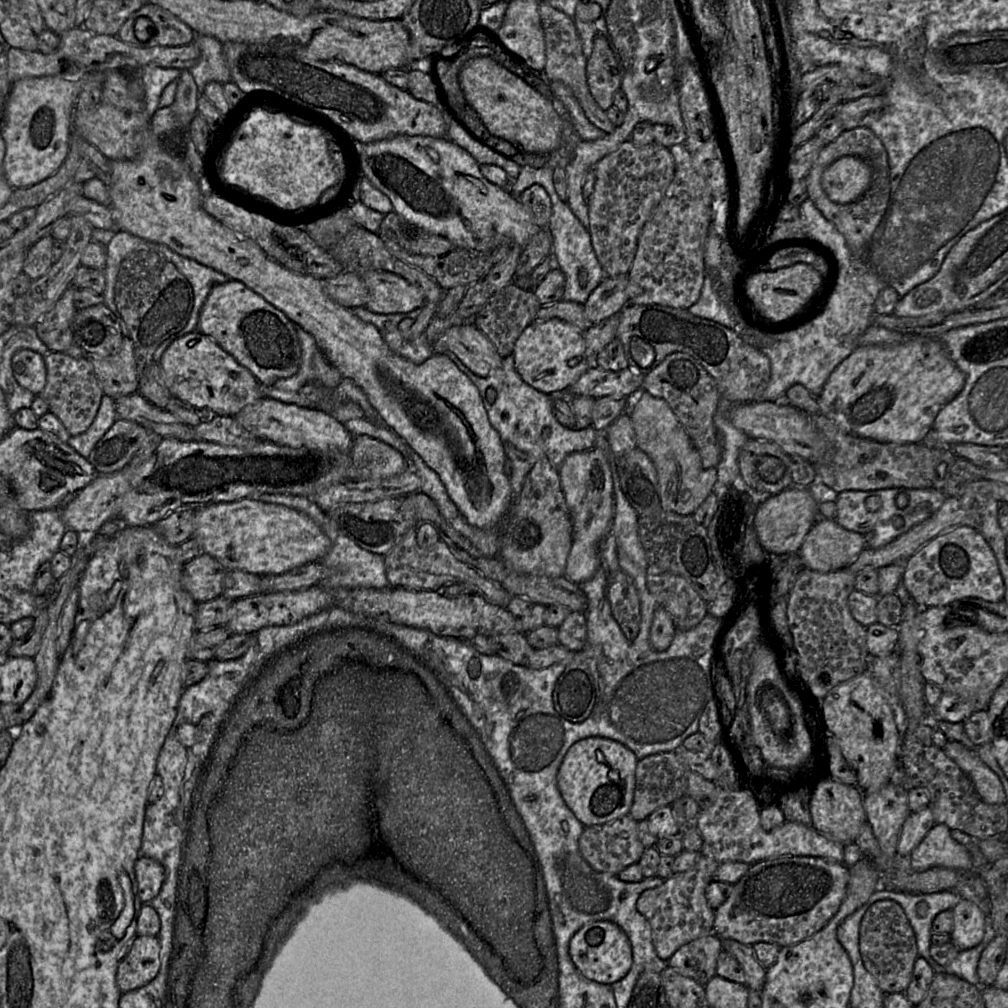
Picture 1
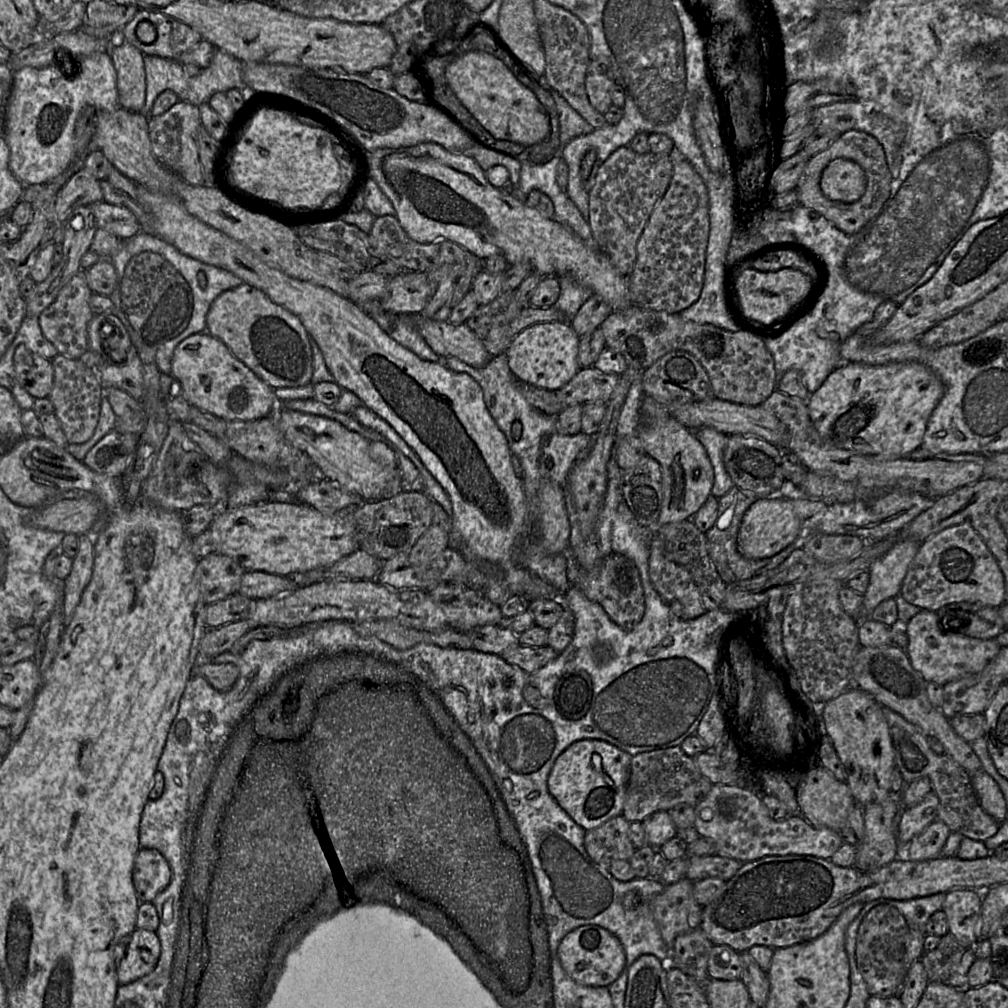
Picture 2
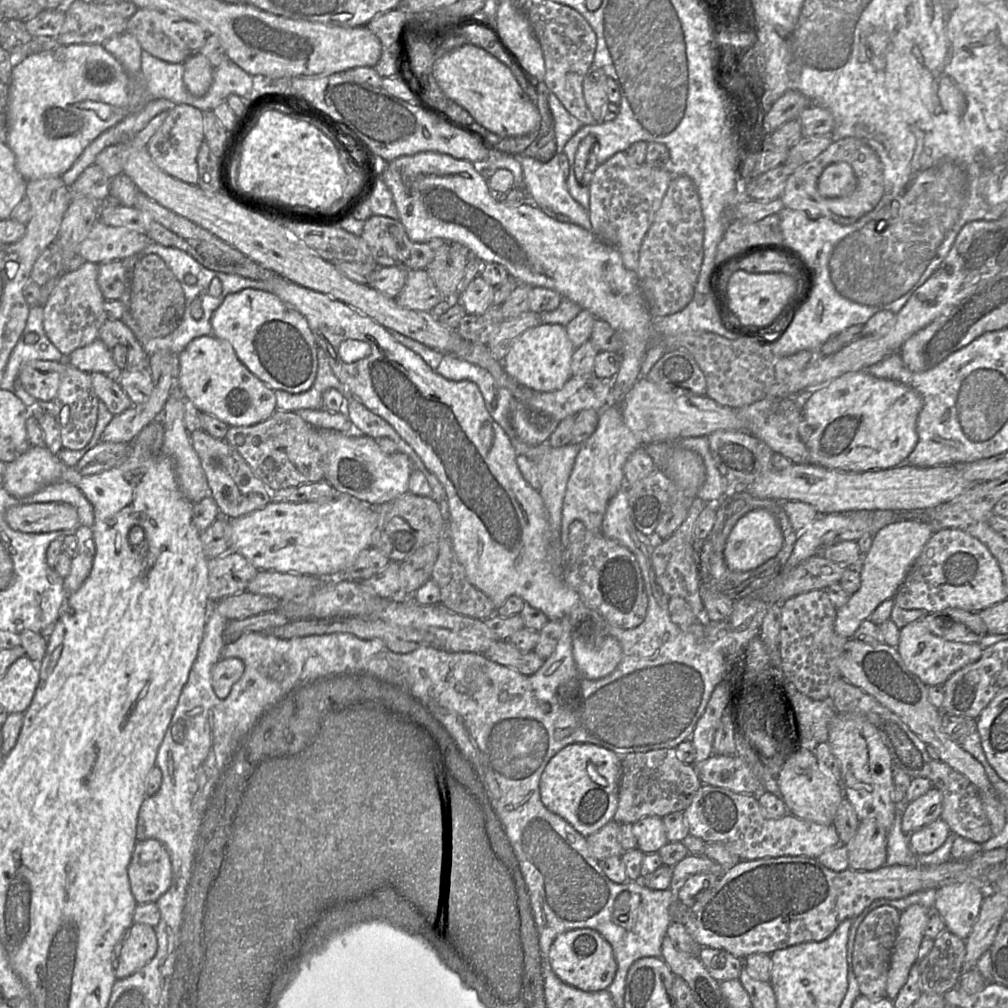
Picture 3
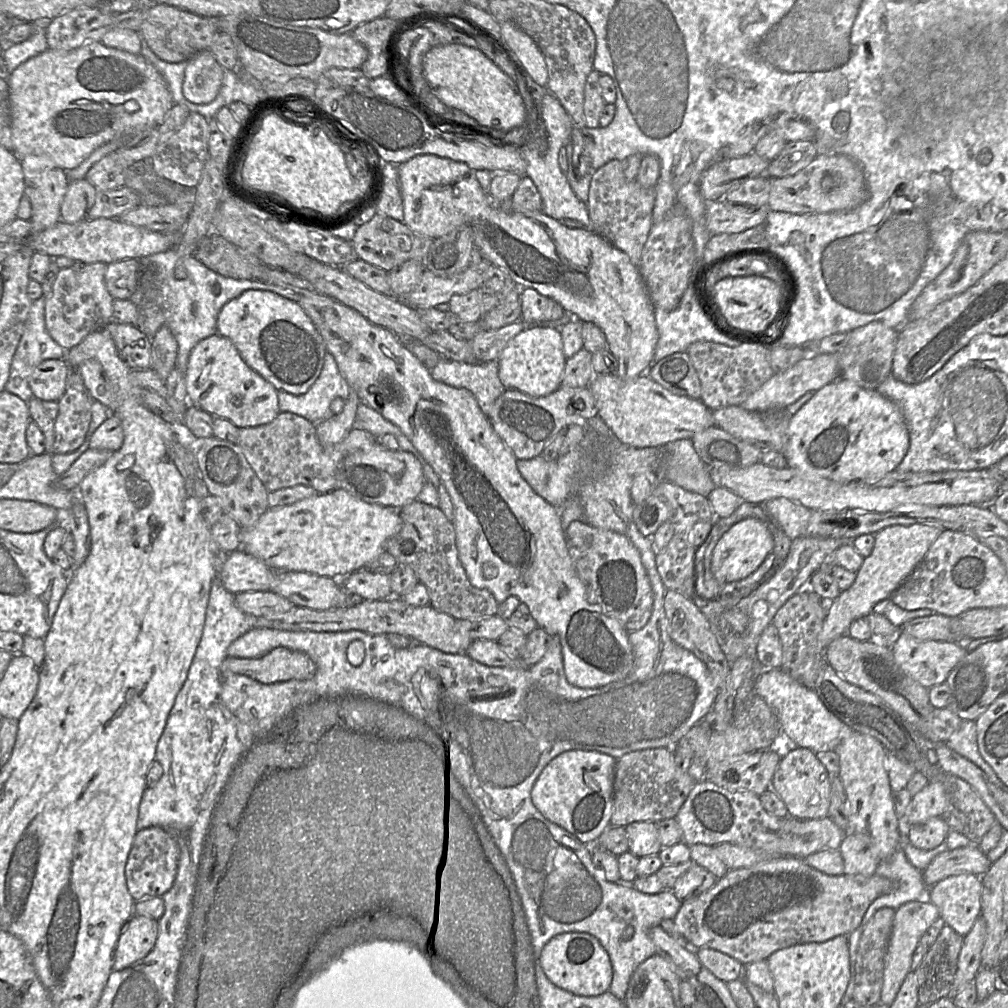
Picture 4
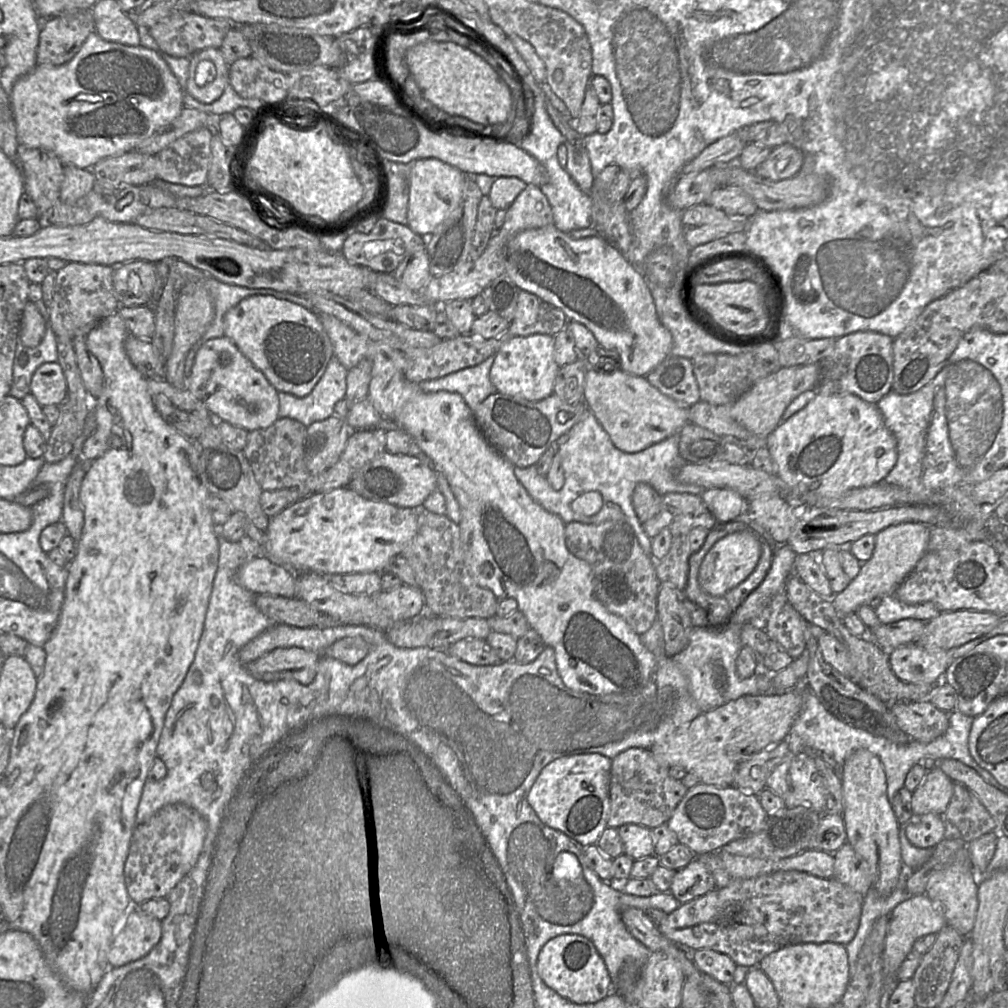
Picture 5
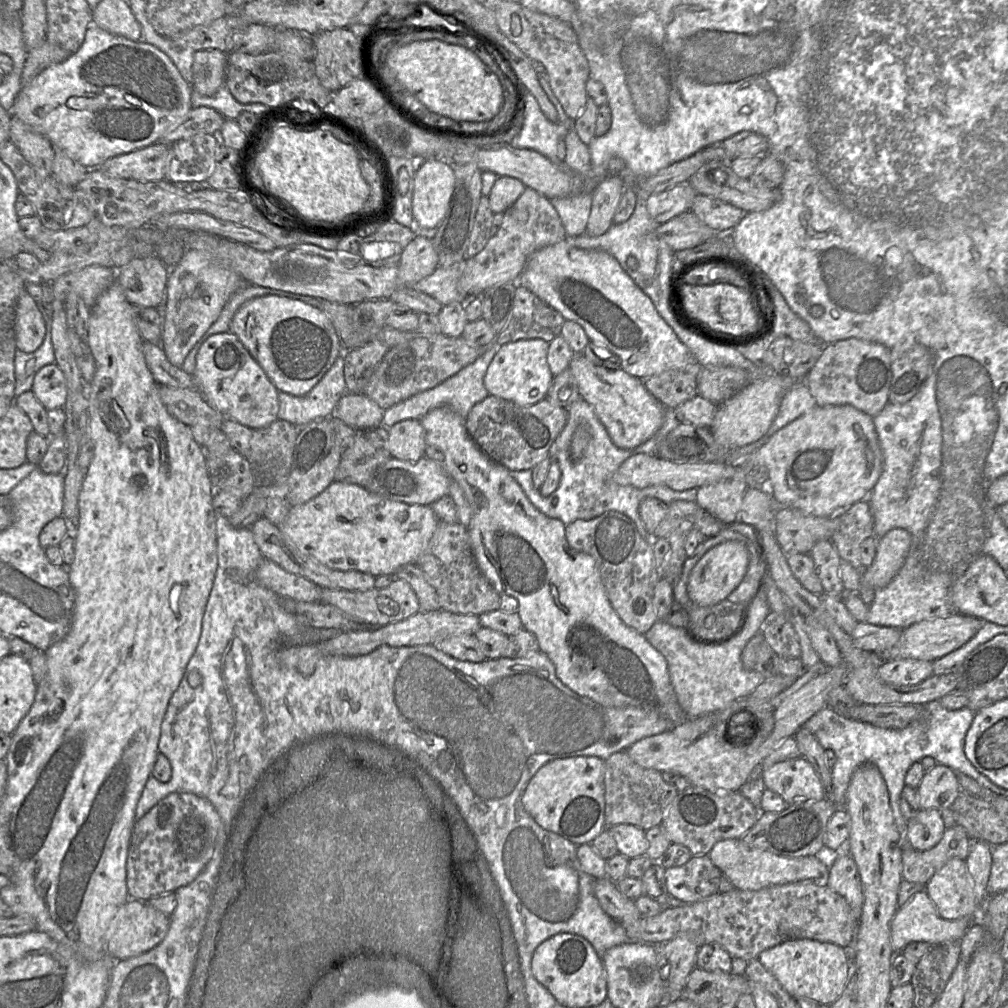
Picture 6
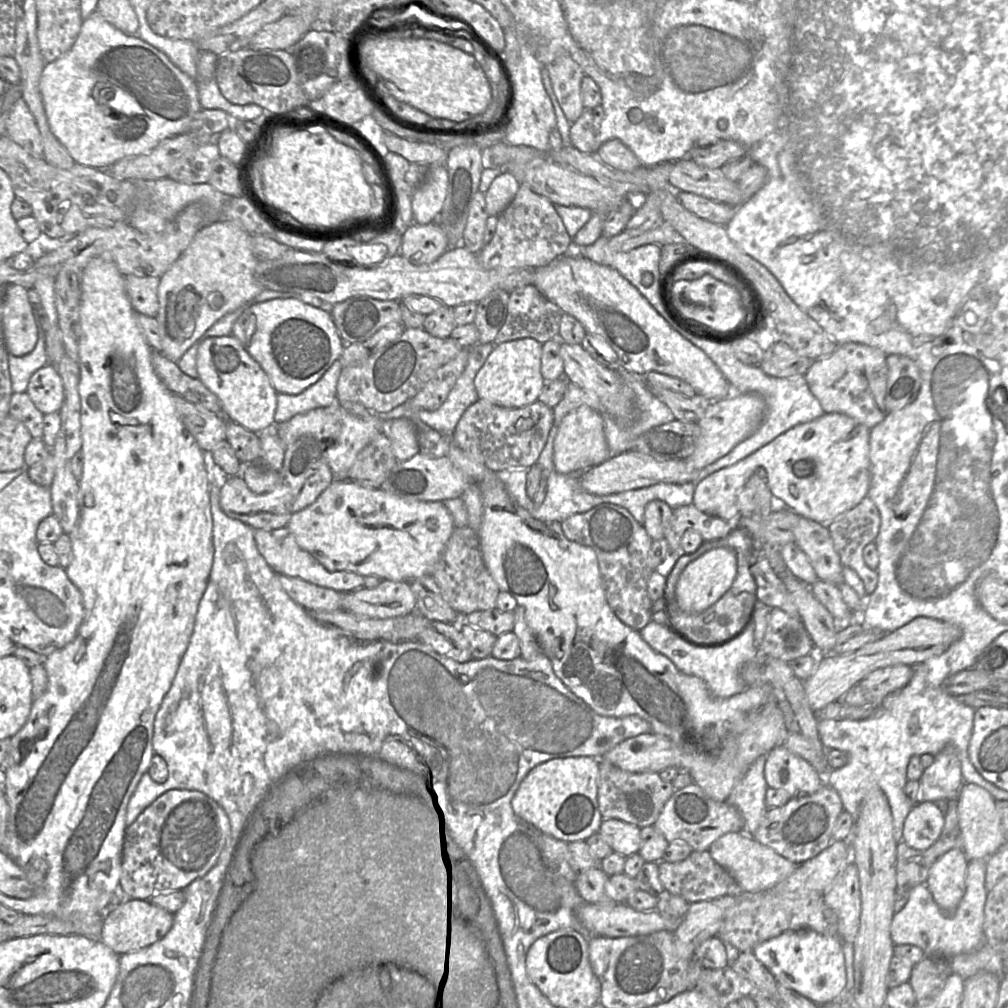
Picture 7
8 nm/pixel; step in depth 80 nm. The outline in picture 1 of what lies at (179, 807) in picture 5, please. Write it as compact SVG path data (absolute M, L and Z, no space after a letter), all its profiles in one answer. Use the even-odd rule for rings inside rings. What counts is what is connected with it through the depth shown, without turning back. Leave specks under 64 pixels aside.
M140 855L135 862L135 874L141 902L151 902L160 892L165 880L163 865L155 859Z

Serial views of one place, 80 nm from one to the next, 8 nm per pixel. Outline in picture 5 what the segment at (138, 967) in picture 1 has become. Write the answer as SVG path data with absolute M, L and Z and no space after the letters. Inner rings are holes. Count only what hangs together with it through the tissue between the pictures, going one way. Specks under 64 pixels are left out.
M137 907L132 909L109 948L109 967L119 967L144 957L157 945L161 935L161 920Z

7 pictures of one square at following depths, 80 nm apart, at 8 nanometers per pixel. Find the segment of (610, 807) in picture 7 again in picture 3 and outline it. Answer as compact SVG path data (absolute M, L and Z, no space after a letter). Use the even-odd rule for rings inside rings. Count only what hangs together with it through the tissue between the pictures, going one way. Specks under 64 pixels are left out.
M676 748L629 753L621 758L618 805L612 818L619 824L634 823L647 816L663 818L669 813L683 811L703 784L695 767L677 758Z

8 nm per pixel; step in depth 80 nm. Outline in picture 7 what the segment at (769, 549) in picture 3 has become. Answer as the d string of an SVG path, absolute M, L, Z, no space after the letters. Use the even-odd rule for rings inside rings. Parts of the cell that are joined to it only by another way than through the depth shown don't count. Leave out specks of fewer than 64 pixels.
M715 548L689 563L681 573L676 589L676 601L685 612L700 613L728 592L737 575L737 555L729 548Z

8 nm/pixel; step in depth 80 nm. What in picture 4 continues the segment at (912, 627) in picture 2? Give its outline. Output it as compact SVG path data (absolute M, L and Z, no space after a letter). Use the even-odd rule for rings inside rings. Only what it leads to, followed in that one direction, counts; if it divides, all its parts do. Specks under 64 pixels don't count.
M898 632L892 651L899 668L927 689L945 683L952 669L969 653L963 645L955 642L918 640L904 632Z

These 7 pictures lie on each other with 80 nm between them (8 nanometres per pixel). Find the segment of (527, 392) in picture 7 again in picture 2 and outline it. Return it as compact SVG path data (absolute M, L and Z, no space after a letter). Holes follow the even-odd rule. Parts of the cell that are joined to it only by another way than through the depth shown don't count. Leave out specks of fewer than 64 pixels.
M567 321L537 323L512 339L506 350L508 365L518 380L555 392L565 386L580 370L579 343L580 337Z

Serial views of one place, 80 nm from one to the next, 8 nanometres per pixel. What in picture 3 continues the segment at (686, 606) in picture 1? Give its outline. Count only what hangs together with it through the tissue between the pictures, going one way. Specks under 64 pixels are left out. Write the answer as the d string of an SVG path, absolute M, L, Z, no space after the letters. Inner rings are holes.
M696 497L688 511L684 522L665 541L655 545L652 554L652 564L656 580L666 596L681 597L691 607L697 616L704 616L704 605L700 596L700 571L695 562L695 550L699 551L701 542L695 541L694 526L701 512L708 505L704 500Z

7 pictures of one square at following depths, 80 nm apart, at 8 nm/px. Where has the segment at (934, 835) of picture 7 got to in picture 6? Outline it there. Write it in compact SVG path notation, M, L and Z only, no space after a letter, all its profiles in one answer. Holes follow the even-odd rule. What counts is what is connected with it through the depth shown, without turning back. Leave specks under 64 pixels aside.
M919 809L906 823L907 840L918 851L937 845L945 830L941 812L936 809Z

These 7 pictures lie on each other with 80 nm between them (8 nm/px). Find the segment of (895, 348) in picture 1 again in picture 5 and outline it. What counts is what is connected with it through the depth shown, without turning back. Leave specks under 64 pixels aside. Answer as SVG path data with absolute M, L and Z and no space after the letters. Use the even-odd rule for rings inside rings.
M817 394L816 397L812 401L810 401L803 409L798 411L796 414L794 414L792 417L790 417L787 421L780 423L775 428L775 430L767 437L766 448L769 450L773 460L775 461L775 463L777 465L776 475L790 488L790 491L791 491L790 494L779 494L779 495L794 495L796 497L800 497L800 499L804 501L804 504L806 506L815 506L818 499L836 498L836 497L842 496L843 494L850 491L851 489L860 488L860 487L867 487L867 486L871 486L871 485L879 483L880 481L885 479L885 477L893 469L893 467L895 466L895 464L897 462L897 457L898 457L896 438L893 435L893 433L890 431L890 429L886 426L884 419L883 419L883 416L882 416L882 414L877 406L877 404L872 404L872 403L866 402L854 394L839 394L839 395Z

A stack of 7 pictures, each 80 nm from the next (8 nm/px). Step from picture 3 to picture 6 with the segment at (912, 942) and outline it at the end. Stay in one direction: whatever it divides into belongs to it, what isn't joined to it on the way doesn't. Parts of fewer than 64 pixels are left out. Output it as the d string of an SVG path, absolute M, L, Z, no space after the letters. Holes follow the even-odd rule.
M926 890L917 892L903 906L899 907L891 922L891 944L895 953L900 953L911 942L926 942L932 946L960 941L974 922L975 916L965 916L955 920L942 918L929 898Z

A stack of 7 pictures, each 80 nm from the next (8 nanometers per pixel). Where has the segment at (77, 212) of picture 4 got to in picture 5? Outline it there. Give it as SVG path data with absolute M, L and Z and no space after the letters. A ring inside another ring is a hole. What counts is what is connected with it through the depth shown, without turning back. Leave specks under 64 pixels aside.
M64 164L63 169L60 200L74 204L92 190L95 177L90 169L78 168L71 164Z

